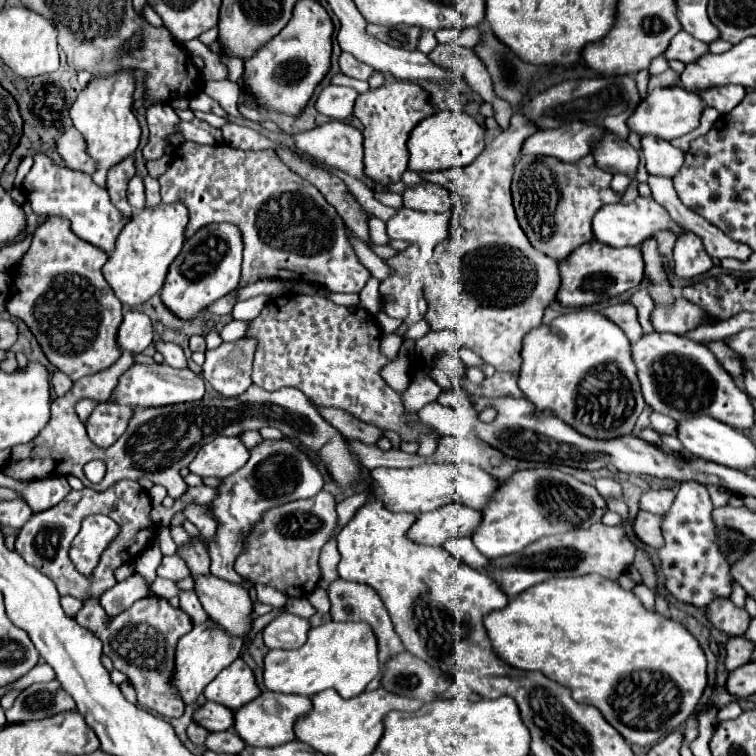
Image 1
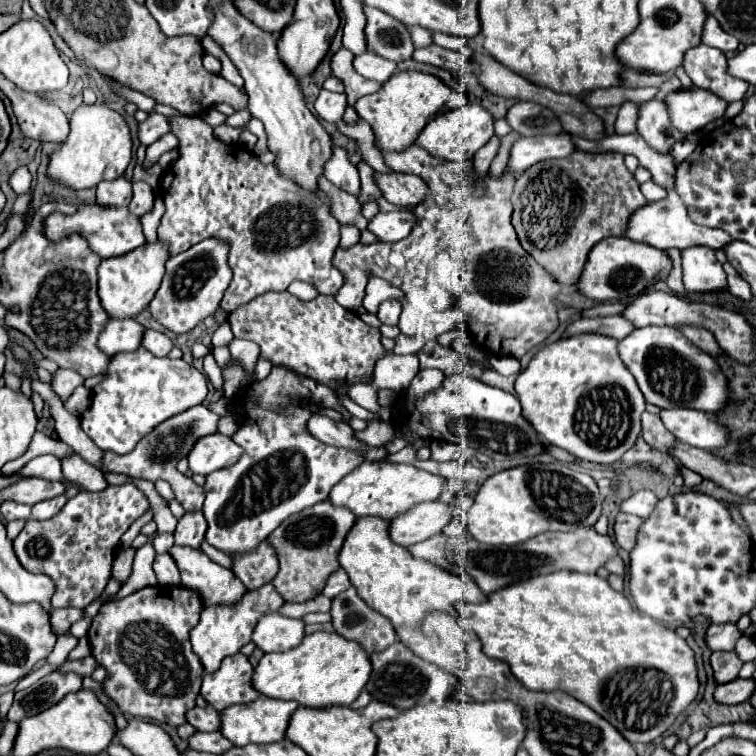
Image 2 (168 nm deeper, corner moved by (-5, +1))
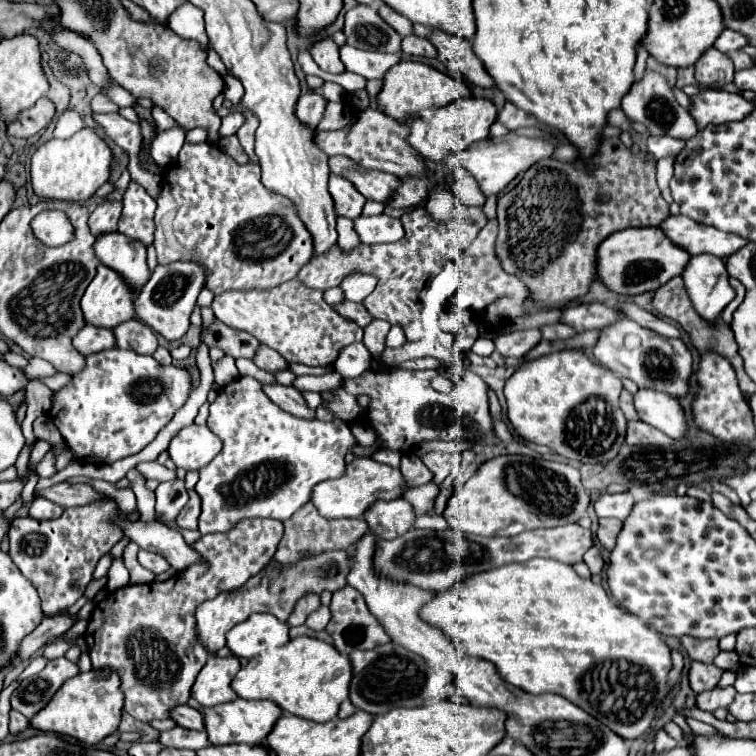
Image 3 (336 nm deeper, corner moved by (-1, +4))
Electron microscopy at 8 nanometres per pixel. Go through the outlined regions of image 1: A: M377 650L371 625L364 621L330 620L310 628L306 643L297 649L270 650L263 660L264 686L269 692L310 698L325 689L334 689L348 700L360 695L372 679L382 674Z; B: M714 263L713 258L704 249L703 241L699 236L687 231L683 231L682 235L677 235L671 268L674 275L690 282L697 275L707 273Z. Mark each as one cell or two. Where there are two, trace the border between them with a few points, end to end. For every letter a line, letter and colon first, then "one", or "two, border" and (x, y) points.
A: one
B: one

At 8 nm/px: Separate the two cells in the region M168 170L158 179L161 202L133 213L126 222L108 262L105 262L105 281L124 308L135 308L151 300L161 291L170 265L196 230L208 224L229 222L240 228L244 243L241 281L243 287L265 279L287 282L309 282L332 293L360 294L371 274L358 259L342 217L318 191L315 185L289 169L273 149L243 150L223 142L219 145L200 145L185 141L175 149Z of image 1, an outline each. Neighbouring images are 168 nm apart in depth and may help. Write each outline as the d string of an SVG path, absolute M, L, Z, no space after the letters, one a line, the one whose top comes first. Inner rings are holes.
M187 140L175 150L168 170L158 179L161 188L161 202L171 204L175 203L175 201L180 201L187 207L189 212L188 226L186 226L185 230L185 237L187 238L193 237L196 230L204 228L205 225L208 224L229 222L229 224L237 225L237 228L240 228L244 243L244 260L242 263L240 287L265 279L282 279L286 283L309 282L309 284L317 284L317 286L328 289L332 293L360 294L360 291L364 289L368 279L371 279L370 271L360 263L358 255L356 255L356 251L354 250L352 243L350 243L347 227L344 224L342 217L338 214L338 211L336 211L336 208L334 208L334 205L331 205L331 203L325 199L324 195L318 191L315 185L312 185L307 179L294 173L292 169L289 169L288 166L281 161L280 157L278 157L275 150L243 150L240 148L234 148L225 142L220 143L219 145L200 145L199 143L193 143L192 141Z
M159 202L154 207L147 207L133 213L126 222L108 262L105 262L105 281L115 293L124 308L135 308L151 300L151 297L161 291L166 280L170 265L179 257L179 253L187 241L185 237L188 226L189 212L184 203L165 204Z

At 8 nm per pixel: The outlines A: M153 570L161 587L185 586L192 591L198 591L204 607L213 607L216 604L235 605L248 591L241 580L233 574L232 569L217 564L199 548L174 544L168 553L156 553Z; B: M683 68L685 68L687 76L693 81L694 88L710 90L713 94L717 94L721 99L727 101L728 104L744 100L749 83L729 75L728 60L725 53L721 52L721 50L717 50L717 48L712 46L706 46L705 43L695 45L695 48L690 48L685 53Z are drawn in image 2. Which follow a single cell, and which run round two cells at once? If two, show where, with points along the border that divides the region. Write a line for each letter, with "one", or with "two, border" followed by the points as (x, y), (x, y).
A: two, border (168, 553), (176, 563), (180, 585)
B: one

